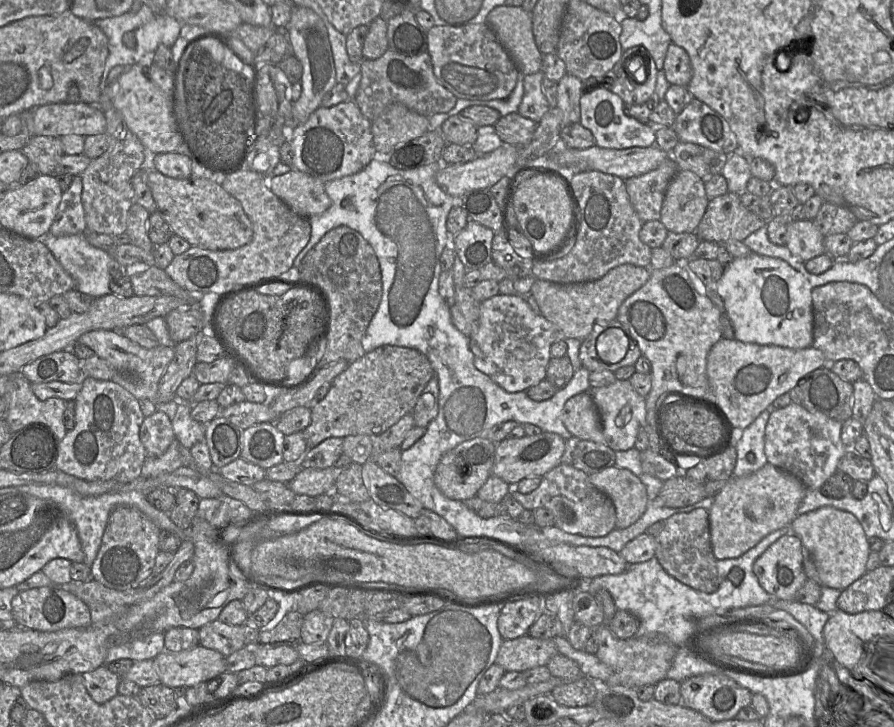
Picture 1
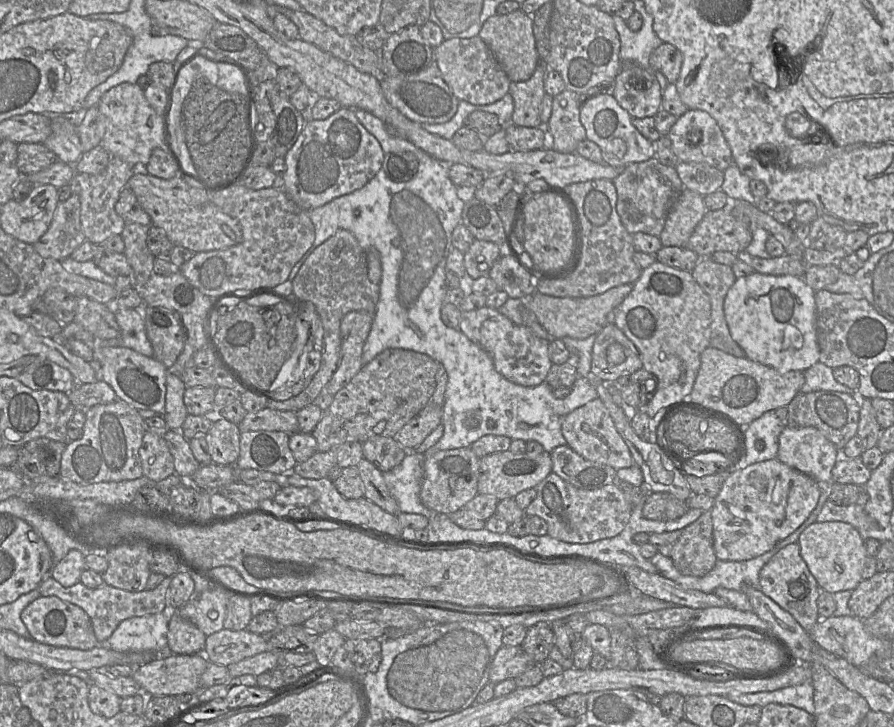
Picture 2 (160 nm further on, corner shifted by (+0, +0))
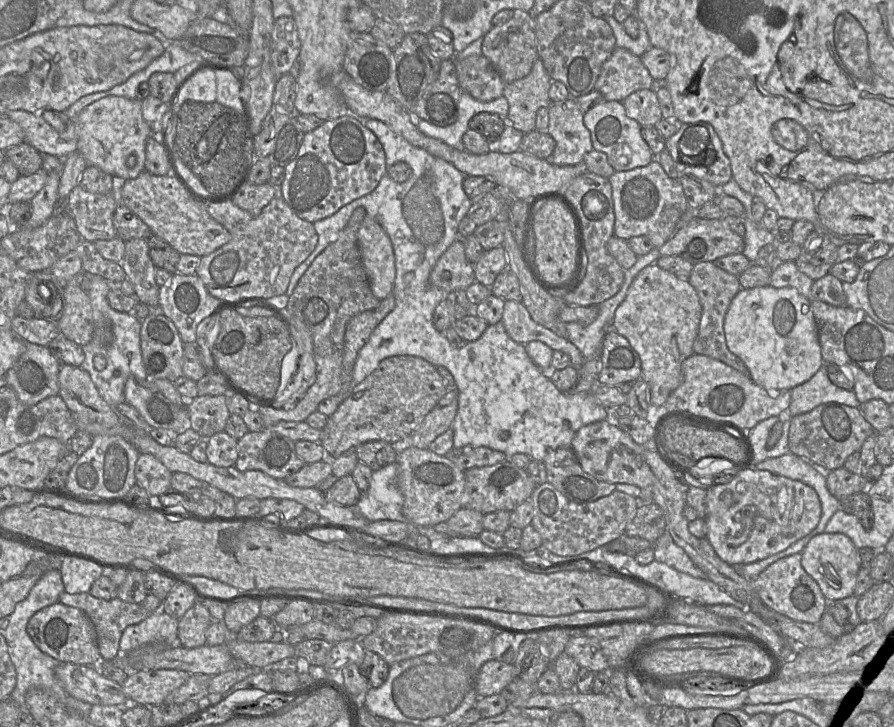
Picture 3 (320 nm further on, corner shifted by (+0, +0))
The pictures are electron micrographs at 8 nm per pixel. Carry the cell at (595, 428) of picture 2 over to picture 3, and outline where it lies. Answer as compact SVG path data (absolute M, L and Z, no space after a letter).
M611 418L581 427L572 439L571 448L583 470L597 480L631 484L640 489L655 485L656 477L645 460L644 447L634 442Z

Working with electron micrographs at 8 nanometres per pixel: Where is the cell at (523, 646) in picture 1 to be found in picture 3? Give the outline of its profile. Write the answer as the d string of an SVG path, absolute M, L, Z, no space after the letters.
M491 659L483 664L477 676L476 691L478 698L500 694L501 690L517 677L513 664L499 659Z

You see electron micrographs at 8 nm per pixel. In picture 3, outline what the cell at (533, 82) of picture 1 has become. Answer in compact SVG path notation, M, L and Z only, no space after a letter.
M538 58L526 77L506 83L503 91L509 104L506 121L524 134L535 130L537 111L552 103L549 98L552 81Z

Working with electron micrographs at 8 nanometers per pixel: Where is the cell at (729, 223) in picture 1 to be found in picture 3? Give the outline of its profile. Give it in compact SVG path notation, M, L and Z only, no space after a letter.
M692 218L684 226L680 226L674 235L659 248L661 256L678 256L693 265L701 262L713 262L717 258L742 253L744 239L723 223L722 219Z

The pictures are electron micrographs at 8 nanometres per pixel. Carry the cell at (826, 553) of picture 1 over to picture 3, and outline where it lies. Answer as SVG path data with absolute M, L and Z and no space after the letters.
M820 533L806 544L801 552L803 569L815 580L827 601L835 601L854 594L860 556L852 540L842 533Z

